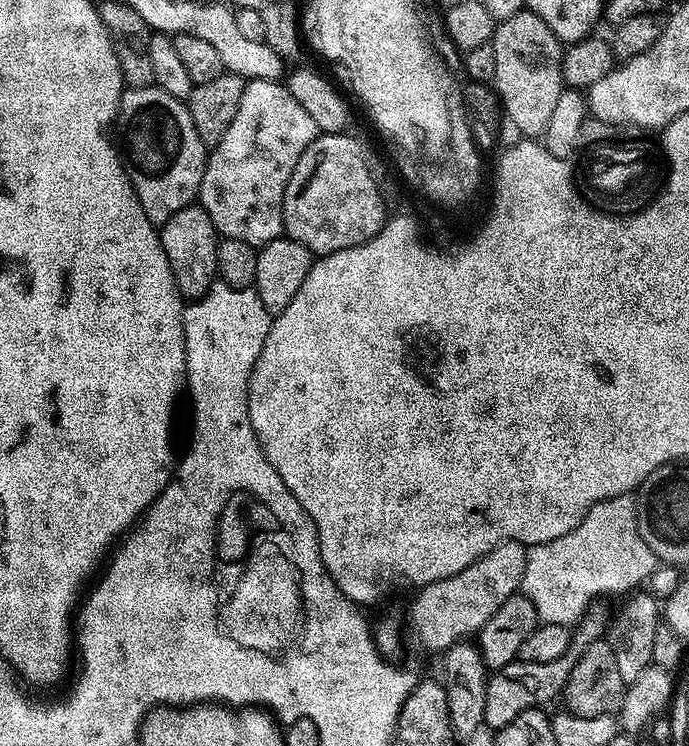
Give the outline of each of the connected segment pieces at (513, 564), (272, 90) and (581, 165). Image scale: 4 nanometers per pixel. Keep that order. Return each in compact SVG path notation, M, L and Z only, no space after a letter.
M507 540L490 550L478 562L466 566L450 578L442 578L415 593L416 601L408 612L408 628L412 636L428 652L442 654L455 644L467 641L506 602L506 598L521 591L520 583L526 570L528 557L525 545Z
M280 80L245 83L234 122L230 122L226 134L207 153L198 197L199 207L210 214L210 222L214 222L223 239L263 246L285 235L286 186L294 166L298 166L298 158L306 154L306 146L317 135L310 114L290 94L287 83Z
M616 134L605 143L579 149L574 160L574 179L577 188L580 189L580 195L593 208L600 212L611 212L613 216L627 216L629 212L645 208L656 199L662 187L662 156L657 149L655 152L644 140L631 144L626 137Z

